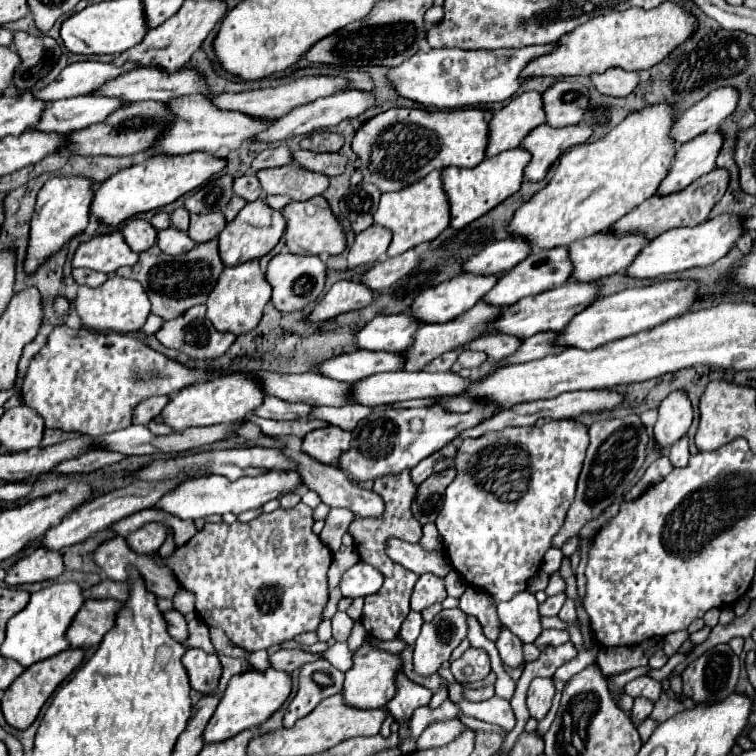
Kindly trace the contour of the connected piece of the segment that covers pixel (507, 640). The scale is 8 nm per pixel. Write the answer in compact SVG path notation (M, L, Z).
M502 626L502 632L500 632L500 638L496 642L496 648L500 650L500 658L506 666L510 668L520 668L524 666L524 656L522 656L522 642L506 628Z

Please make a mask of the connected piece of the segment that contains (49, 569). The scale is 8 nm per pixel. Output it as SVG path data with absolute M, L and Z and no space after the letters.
M32 550L28 556L20 558L6 574L4 582L8 586L20 586L20 584L30 584L30 582L44 582L44 580L54 580L64 572L62 556L60 552L52 550Z

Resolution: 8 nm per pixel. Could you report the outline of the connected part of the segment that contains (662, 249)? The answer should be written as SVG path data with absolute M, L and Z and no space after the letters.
M722 214L718 218L706 220L700 226L694 228L674 228L652 240L626 268L626 276L638 278L638 280L654 280L668 274L678 274L696 266L708 266L720 260L728 254L728 250L734 246L734 242L744 234L742 218L734 214Z

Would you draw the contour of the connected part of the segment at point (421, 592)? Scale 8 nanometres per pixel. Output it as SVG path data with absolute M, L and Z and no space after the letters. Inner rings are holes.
M424 574L418 578L414 592L412 592L412 610L422 612L430 604L442 602L446 598L446 588L444 580L434 576L434 574Z

